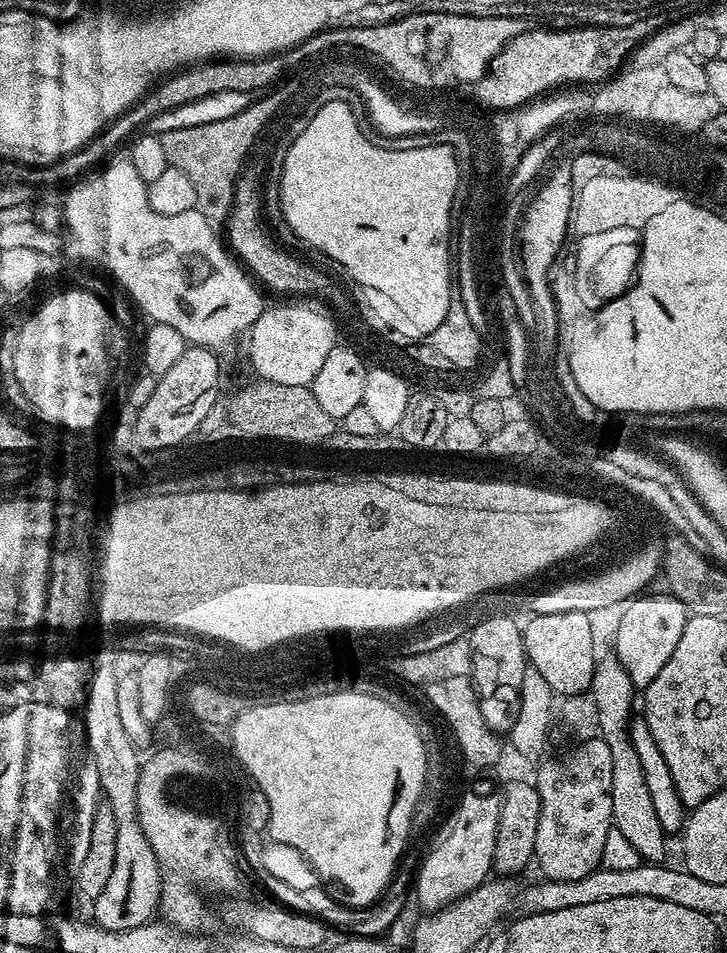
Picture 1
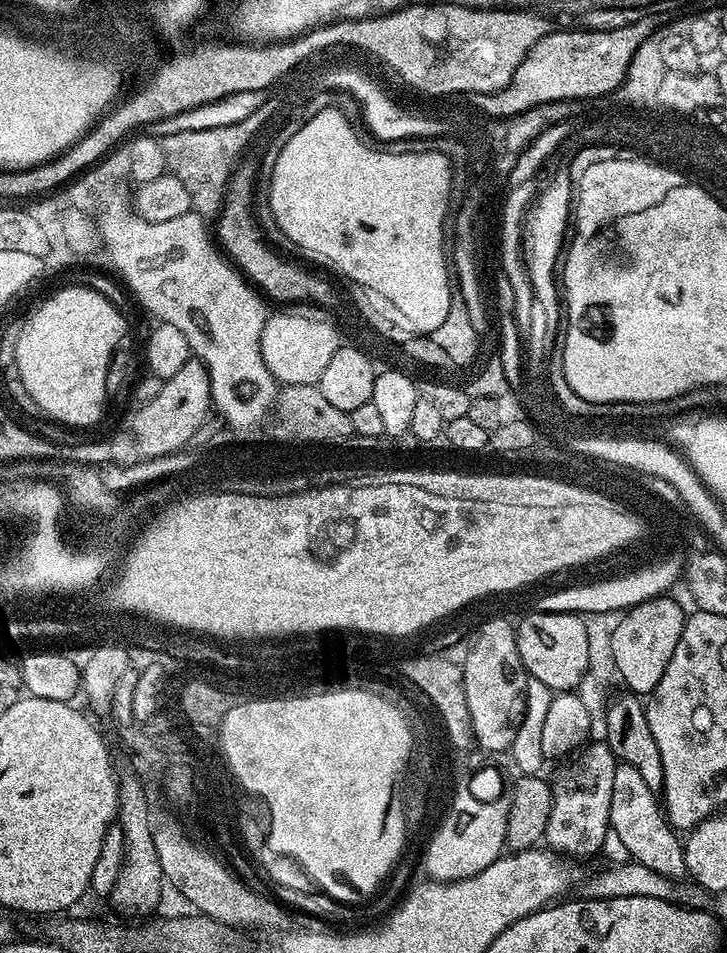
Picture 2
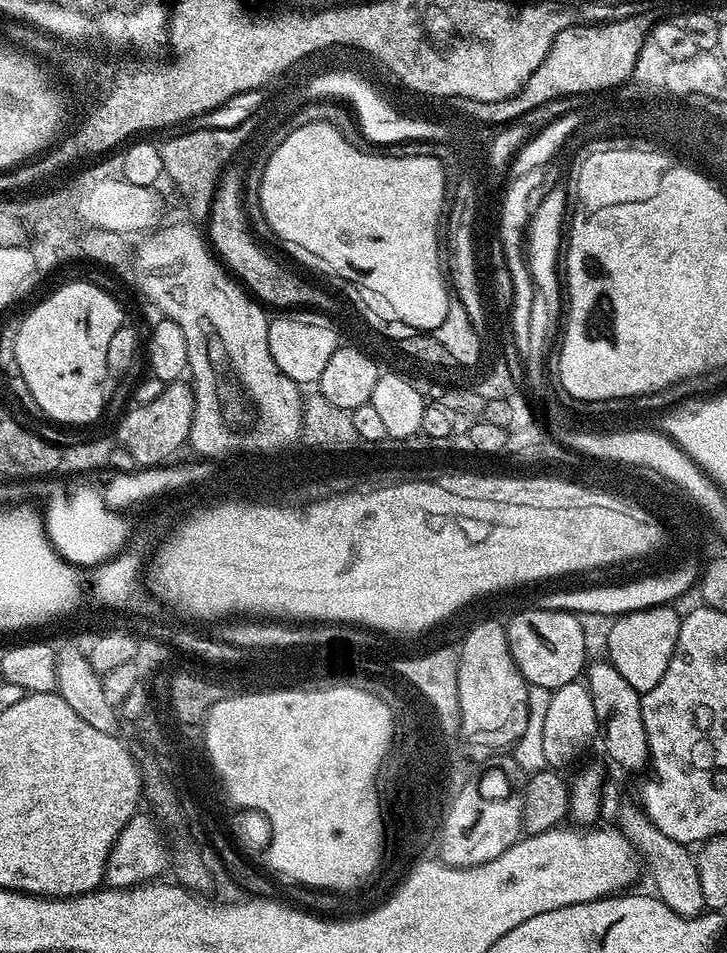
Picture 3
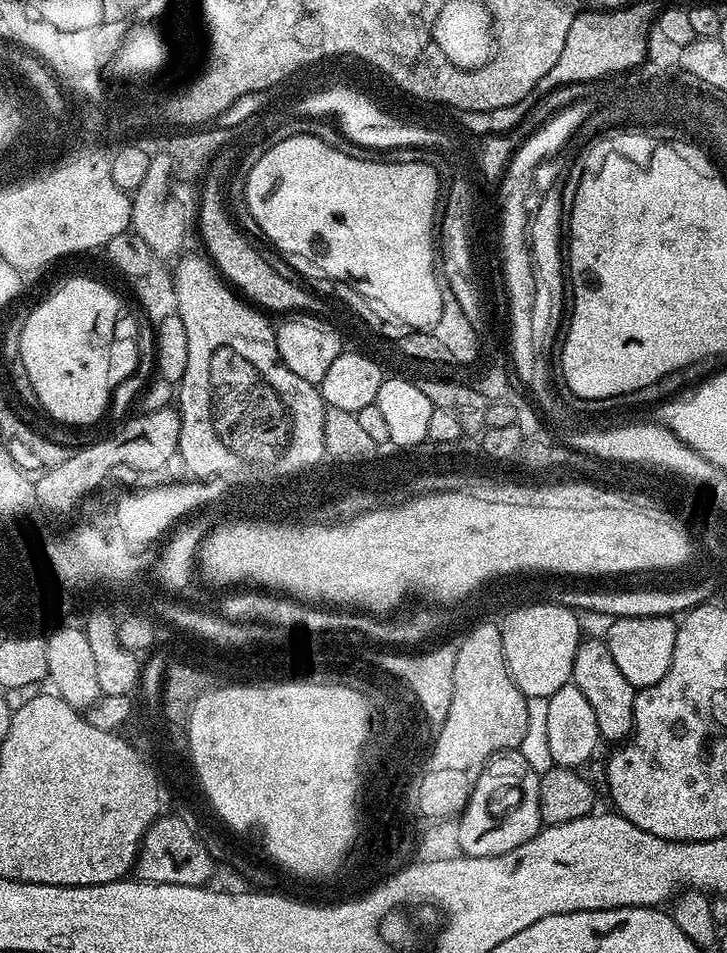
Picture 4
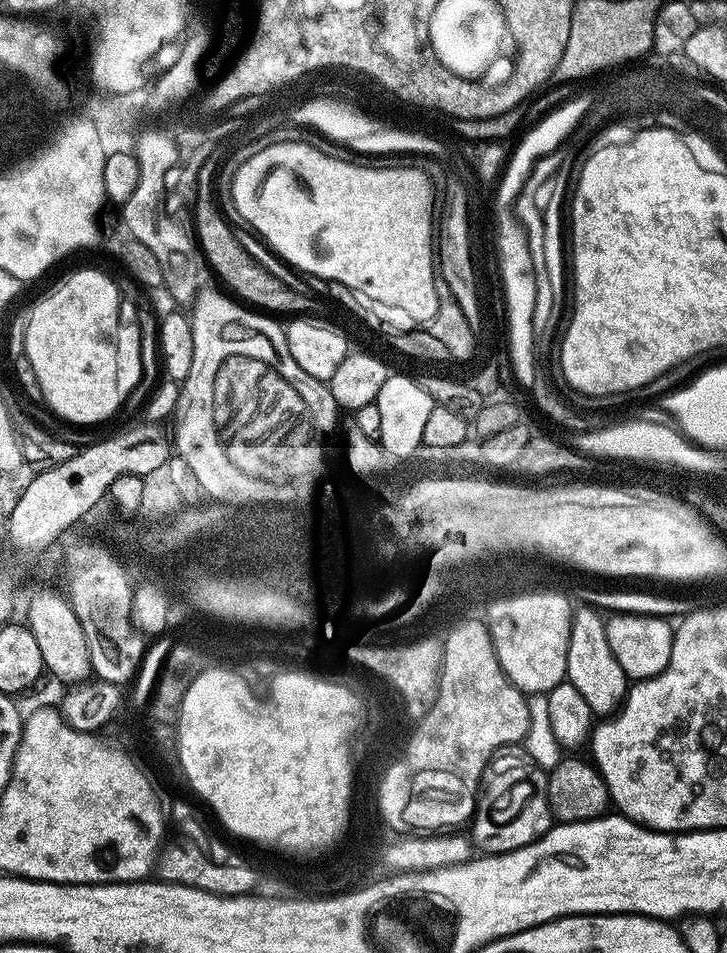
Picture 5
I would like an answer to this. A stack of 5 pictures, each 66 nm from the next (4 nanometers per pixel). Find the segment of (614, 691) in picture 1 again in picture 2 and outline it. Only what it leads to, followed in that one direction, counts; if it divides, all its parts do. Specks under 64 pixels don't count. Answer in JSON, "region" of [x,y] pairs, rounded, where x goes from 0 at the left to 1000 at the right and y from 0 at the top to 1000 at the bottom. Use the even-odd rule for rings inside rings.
{"region":[[[857,800],[849,801],[845,808],[836,867],[851,876],[871,903],[891,909],[894,913],[904,914],[908,918],[926,921],[942,918],[941,887],[937,878],[930,878],[934,877],[931,870],[919,864],[904,832],[883,817],[883,812],[878,812],[872,804]]]}

